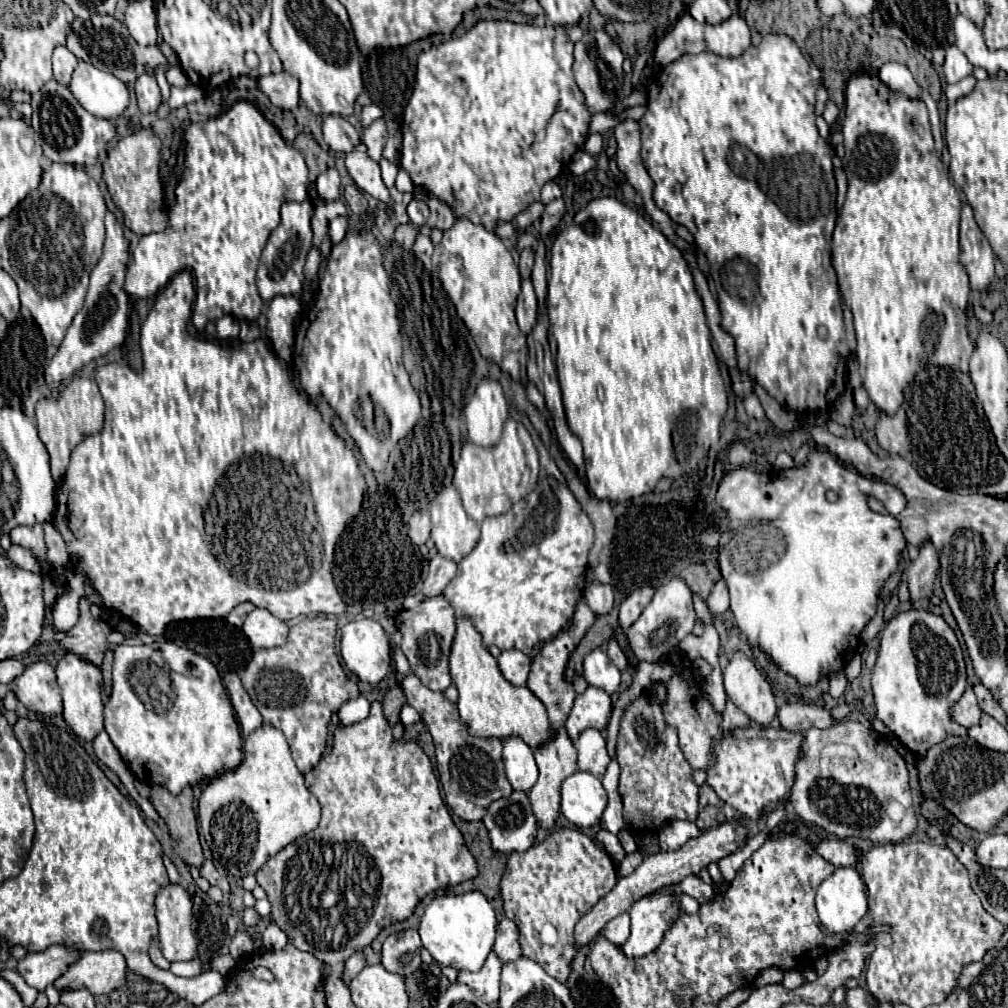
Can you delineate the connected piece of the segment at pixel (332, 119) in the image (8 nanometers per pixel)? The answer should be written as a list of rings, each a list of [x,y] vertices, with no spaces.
[[[324,114],[322,116],[322,130],[324,130],[324,140],[334,152],[352,152],[354,148],[366,150],[364,144],[360,142],[358,130],[342,116],[338,114]]]

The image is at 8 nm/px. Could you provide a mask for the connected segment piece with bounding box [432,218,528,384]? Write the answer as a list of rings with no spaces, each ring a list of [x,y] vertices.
[[[458,218],[452,228],[444,230],[440,244],[434,248],[432,262],[480,354],[492,358],[502,372],[526,384],[526,336],[518,330],[514,316],[516,298],[520,294],[520,272],[506,244],[482,224]]]

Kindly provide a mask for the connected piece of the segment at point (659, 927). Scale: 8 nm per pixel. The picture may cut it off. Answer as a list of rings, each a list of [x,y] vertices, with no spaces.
[[[652,894],[632,904],[632,934],[618,946],[626,958],[642,958],[648,952],[654,952],[662,942],[666,928],[678,916],[678,902],[674,894]]]

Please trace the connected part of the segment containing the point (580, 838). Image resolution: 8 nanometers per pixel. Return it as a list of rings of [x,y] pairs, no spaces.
[[[562,828],[526,852],[512,852],[502,876],[502,900],[506,916],[514,918],[522,930],[522,954],[534,958],[558,982],[566,982],[570,974],[568,964],[574,954],[574,924],[616,882],[618,878],[610,856],[576,828]]]

